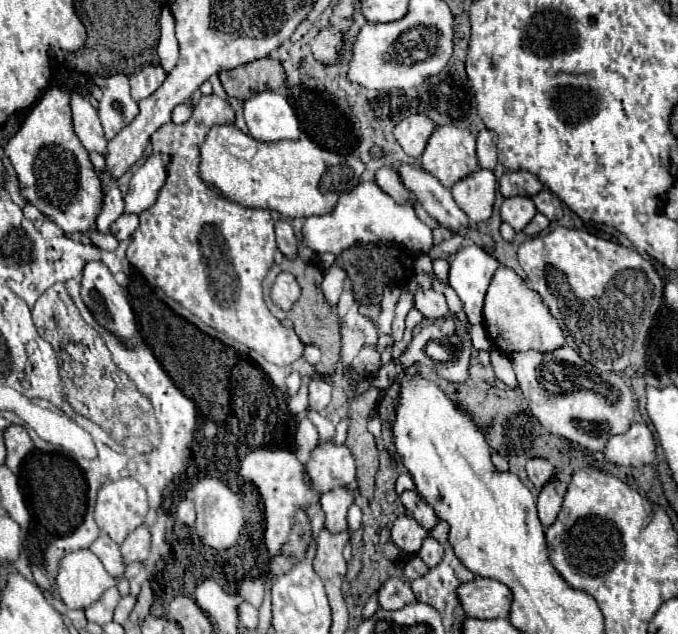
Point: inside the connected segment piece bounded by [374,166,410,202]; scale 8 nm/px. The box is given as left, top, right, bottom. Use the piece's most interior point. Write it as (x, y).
(386, 178)

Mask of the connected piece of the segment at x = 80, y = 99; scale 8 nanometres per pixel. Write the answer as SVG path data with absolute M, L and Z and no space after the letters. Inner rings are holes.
M82 94L70 96L70 110L72 110L72 126L86 150L94 150L106 154L106 138L96 114L96 108L86 100Z

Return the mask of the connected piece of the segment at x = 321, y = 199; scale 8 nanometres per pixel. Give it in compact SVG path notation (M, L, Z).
M216 124L216 126L212 126L212 128L208 130L206 140L200 144L200 178L202 178L208 186L212 186L212 188L214 188L218 194L222 194L226 200L236 202L236 204L240 204L240 206L244 206L244 208L276 210L276 212L280 212L284 218L308 218L308 216L314 216L314 214L326 214L326 212L330 212L330 210L332 210L332 206L336 204L336 200L338 200L338 196L340 196L340 194L350 192L354 186L358 186L358 184L360 184L360 174L362 174L362 172L364 172L364 164L362 164L358 158L354 158L354 156L340 156L340 154L328 152L328 150L322 150L322 148L318 148L314 142L310 142L306 136L298 138L296 142L292 142L292 140L260 142L260 140L250 138L250 136L248 136L248 134L244 134L242 130L238 130L238 128L236 128L236 124Z

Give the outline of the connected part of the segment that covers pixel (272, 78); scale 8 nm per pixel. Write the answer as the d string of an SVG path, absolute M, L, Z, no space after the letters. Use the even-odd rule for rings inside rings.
M258 58L244 66L222 70L220 82L228 96L246 100L248 96L266 90L276 90L284 84L284 70L274 58Z

